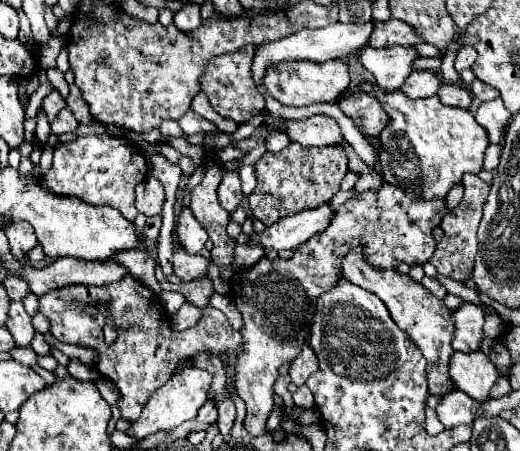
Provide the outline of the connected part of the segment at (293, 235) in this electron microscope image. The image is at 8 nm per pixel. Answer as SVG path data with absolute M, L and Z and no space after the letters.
M324 204L324 206L312 208L312 210L304 210L302 214L294 214L294 216L282 218L280 222L274 222L272 226L264 228L262 232L252 232L250 236L248 236L248 234L240 234L236 242L238 242L238 244L258 244L258 246L262 246L262 248L274 248L276 252L280 252L280 250L290 250L290 248L296 248L296 246L300 246L302 242L306 242L310 236L314 236L314 234L326 230L328 224L330 224L330 220L332 220L332 216L334 216L334 212L330 210L328 204Z

